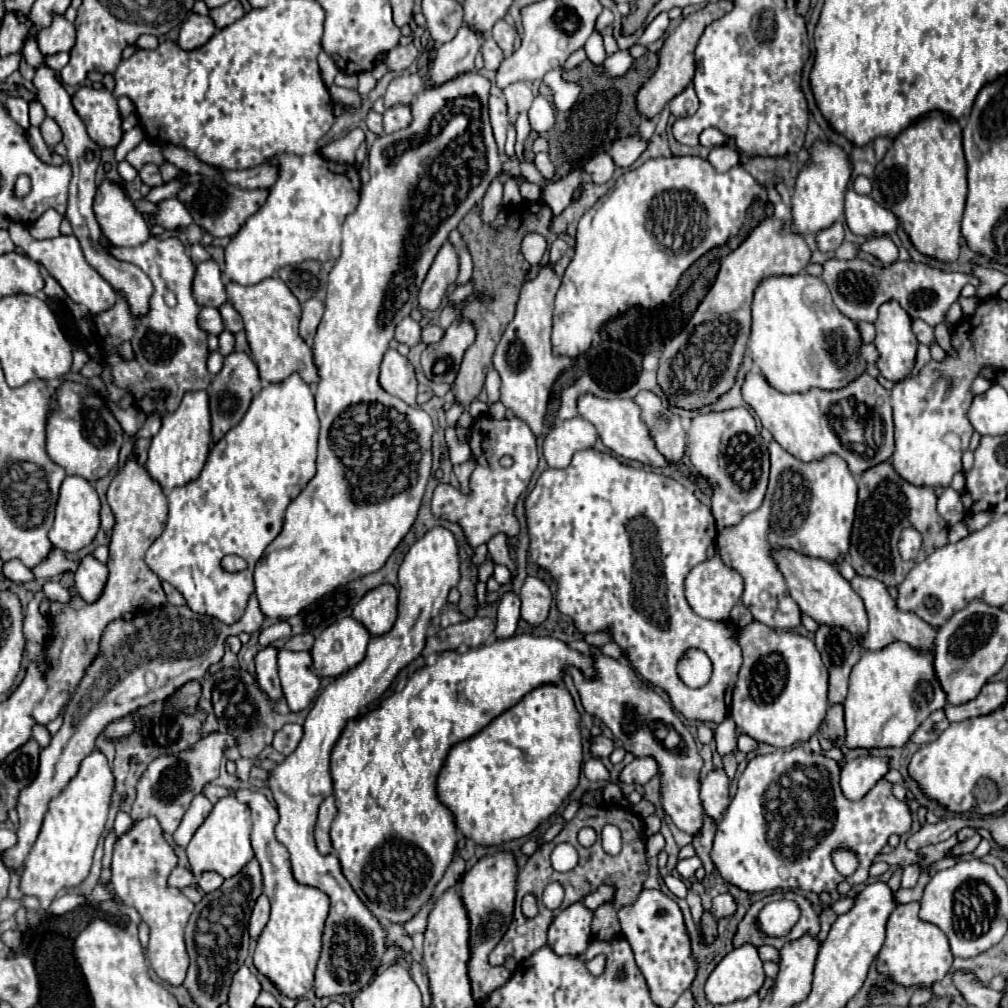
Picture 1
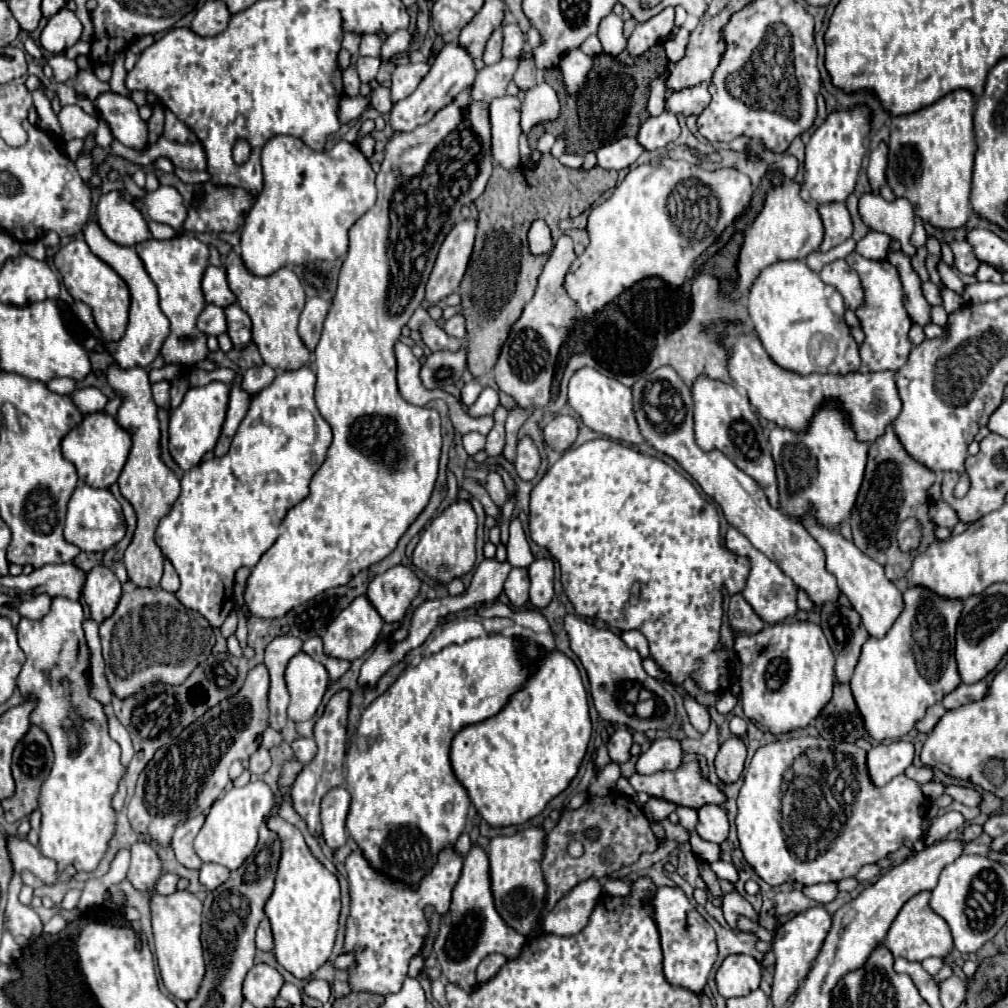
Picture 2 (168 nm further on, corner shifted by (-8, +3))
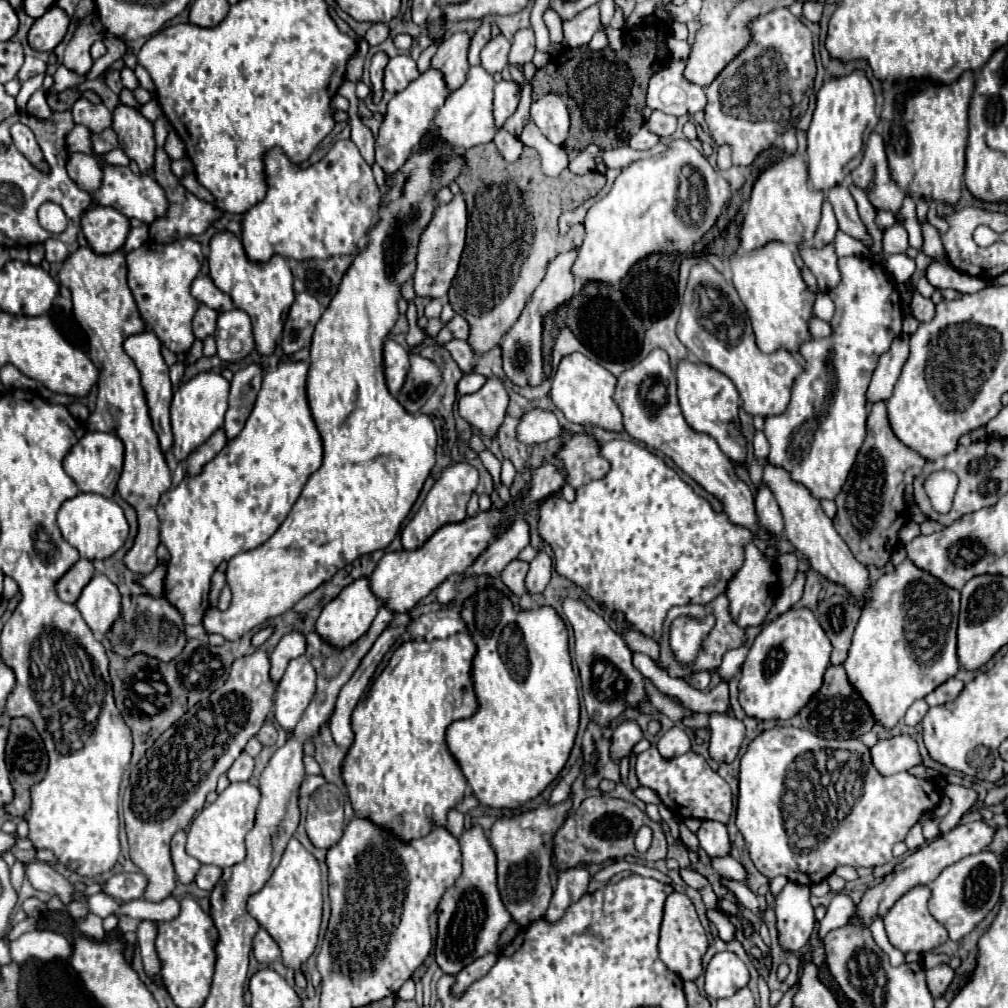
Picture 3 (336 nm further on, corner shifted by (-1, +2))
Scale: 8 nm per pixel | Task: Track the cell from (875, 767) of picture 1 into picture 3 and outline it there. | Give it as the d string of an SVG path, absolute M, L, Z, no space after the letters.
M908 734L880 740L874 748L870 748L870 754L874 768L882 776L892 776L896 772L904 772L920 764L918 746Z

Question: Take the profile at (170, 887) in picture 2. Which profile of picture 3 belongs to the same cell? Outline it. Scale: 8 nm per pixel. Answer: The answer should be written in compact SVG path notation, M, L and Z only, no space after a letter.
M116 874L106 882L106 894L122 900L142 898L146 892L146 876L142 874Z

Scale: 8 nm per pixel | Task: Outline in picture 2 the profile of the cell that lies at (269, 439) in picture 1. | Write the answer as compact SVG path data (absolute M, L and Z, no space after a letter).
M311 367L283 371L277 379L251 401L251 407L241 421L231 449L223 457L211 457L181 477L181 493L169 515L159 521L155 541L163 555L173 563L181 587L175 597L187 607L203 615L211 627L219 627L233 611L233 583L239 567L253 567L257 559L277 541L279 525L287 509L295 507L309 495L309 481L323 465L331 445L331 427L321 417L315 399L315 373Z

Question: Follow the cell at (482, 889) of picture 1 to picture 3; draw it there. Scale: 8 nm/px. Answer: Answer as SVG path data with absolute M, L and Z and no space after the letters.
M570 800L558 806L542 804L532 812L524 812L512 818L500 818L494 822L490 830L488 840L498 860L498 890L512 920L522 928L542 918L552 898L552 884L550 884L552 836L562 826L568 808Z

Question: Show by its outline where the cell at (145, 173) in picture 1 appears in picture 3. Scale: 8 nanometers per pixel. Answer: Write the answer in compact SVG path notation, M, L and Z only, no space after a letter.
M160 116L156 122L154 122L154 130L156 130L156 152L154 152L154 168L152 168L152 176L154 180L166 190L166 196L168 196L168 202L170 202L170 210L166 214L166 218L160 218L156 222L152 222L148 228L150 228L150 238L156 240L156 242L162 242L162 244L168 244L172 240L178 240L182 236L196 236L196 234L202 234L208 226L212 226L216 220L222 218L222 210L218 210L214 204L206 202L206 200L200 200L196 198L192 192L188 192L180 182L178 178L170 172L170 158L168 154L164 152L164 140L166 140L166 132L170 128L170 122Z

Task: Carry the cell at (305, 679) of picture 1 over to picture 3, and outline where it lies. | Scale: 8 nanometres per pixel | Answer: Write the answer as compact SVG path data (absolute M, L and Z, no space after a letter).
M306 656L290 660L274 698L274 716L276 722L292 732L298 724L300 716L310 704L310 696L314 694L316 686L316 672Z

